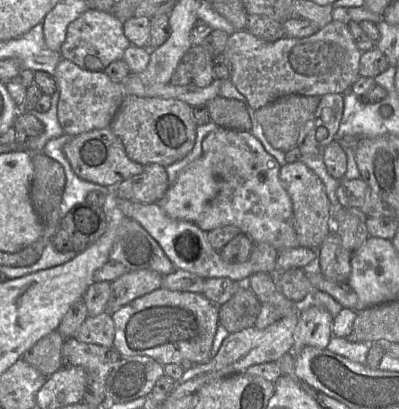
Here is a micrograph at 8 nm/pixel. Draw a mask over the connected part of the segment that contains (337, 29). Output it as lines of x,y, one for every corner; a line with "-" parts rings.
333,20
312,36
301,39
283,37
274,42
263,41
257,38
256,36
252,35
247,30
238,30
229,36
223,54
231,64
231,75
229,78
230,81
233,83
236,89
247,99
249,105
253,108
253,110
256,111
276,101
280,97
286,95
293,95
293,94
301,96
323,96
327,94
344,95
360,78
359,63
363,53
356,46
347,24

